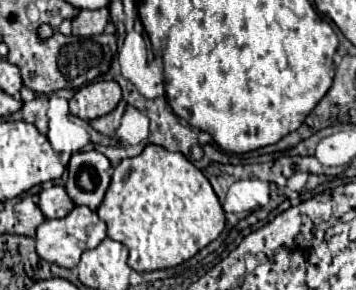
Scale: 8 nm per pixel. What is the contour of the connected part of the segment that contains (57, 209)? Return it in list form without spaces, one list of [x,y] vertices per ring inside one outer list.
[[[54,185],[50,189],[40,191],[38,205],[40,205],[44,217],[48,217],[48,219],[60,219],[60,217],[68,215],[68,211],[74,209],[72,199],[66,195],[64,187],[60,187],[60,185]]]

